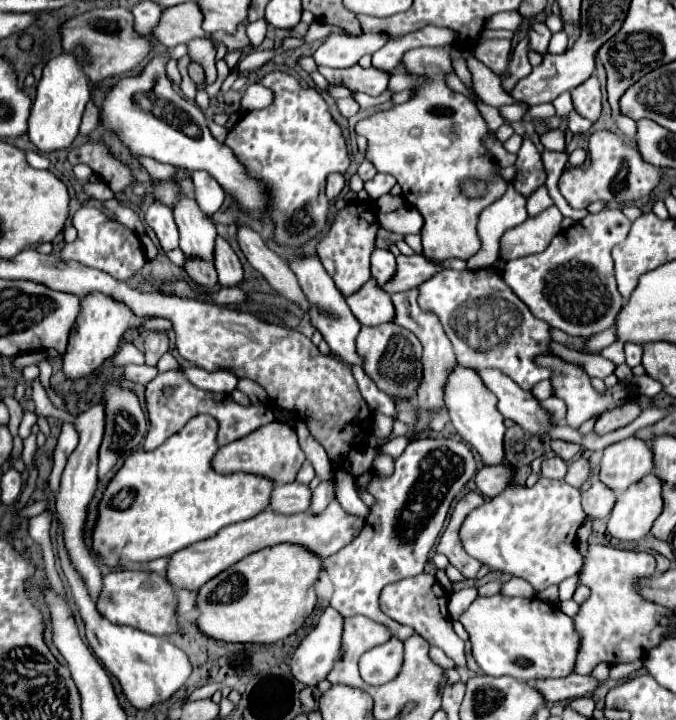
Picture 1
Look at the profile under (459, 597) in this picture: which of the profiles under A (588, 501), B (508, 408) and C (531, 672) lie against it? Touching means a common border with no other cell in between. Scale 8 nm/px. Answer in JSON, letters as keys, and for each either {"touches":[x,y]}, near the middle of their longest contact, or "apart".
{"A":"apart","B":"apart","C":{"touches":[466,608]}}

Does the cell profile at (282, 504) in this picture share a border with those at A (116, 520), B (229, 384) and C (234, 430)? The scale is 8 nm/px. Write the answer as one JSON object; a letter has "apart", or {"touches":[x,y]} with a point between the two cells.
{"A":{"touches":[270,496]},"B":"apart","C":"apart"}

